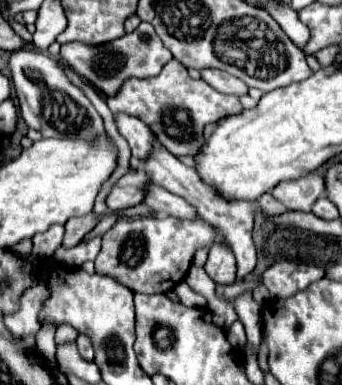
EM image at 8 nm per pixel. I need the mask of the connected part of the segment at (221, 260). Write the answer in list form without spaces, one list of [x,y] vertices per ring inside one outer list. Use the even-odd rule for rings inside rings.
[[[214,242],[206,260],[206,272],[216,284],[234,284],[236,278],[236,260],[228,244]]]

